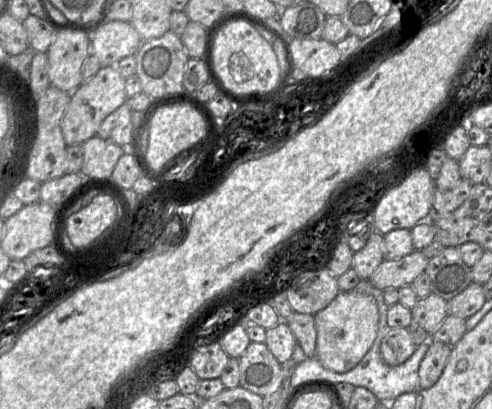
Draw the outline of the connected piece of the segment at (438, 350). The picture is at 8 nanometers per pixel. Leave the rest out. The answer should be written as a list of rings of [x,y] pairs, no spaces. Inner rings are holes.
[[[428,341],[428,350],[419,367],[419,388],[428,389],[440,378],[451,354],[452,347],[443,342]]]

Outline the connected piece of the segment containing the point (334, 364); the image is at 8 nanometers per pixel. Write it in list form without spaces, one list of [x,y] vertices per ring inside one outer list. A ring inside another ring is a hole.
[[[355,290],[340,291],[336,298],[315,315],[316,358],[333,372],[353,369],[366,355],[377,336],[379,310],[376,299]]]

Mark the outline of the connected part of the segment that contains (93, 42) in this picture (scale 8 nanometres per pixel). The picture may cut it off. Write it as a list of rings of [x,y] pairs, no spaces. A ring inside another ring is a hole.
[[[108,20],[96,28],[90,36],[90,53],[95,55],[101,67],[115,66],[122,58],[135,55],[142,39],[130,21]]]

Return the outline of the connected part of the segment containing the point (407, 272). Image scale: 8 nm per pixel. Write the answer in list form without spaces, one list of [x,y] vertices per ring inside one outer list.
[[[421,250],[398,259],[384,259],[368,279],[378,289],[401,288],[411,285],[427,267],[429,259]]]

